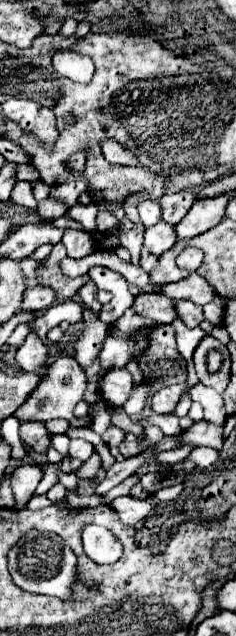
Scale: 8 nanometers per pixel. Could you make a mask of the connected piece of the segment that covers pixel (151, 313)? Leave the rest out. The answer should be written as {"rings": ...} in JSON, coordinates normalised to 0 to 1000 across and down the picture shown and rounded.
{"rings":[[[682,461],[581,464],[564,486],[581,486],[581,492],[614,498],[614,505],[657,505],[674,511],[716,511],[750,502],[742,473],[716,470],[708,464],[682,464]]]}

